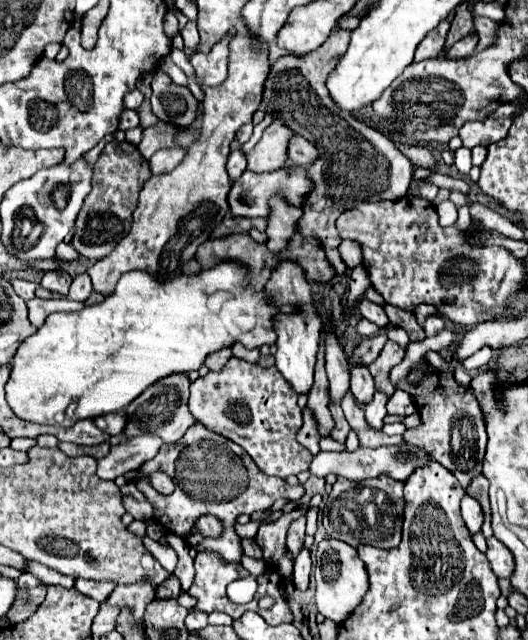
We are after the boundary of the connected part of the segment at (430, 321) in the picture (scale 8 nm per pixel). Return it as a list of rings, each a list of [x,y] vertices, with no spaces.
[[[432,315],[432,317],[428,317],[428,319],[426,319],[426,323],[424,323],[426,337],[432,337],[432,335],[440,333],[444,327],[446,327],[446,319],[444,319],[444,317],[438,317],[438,315]]]

